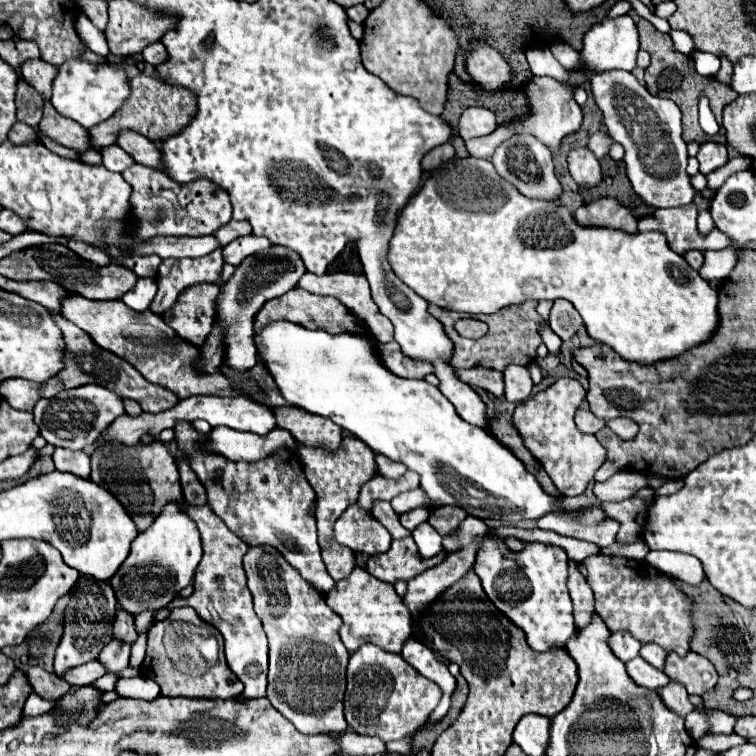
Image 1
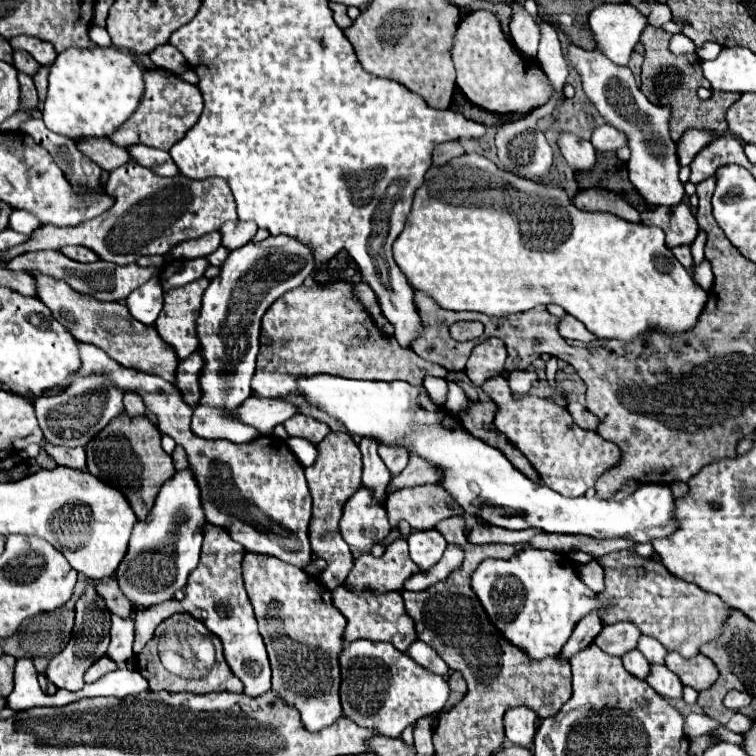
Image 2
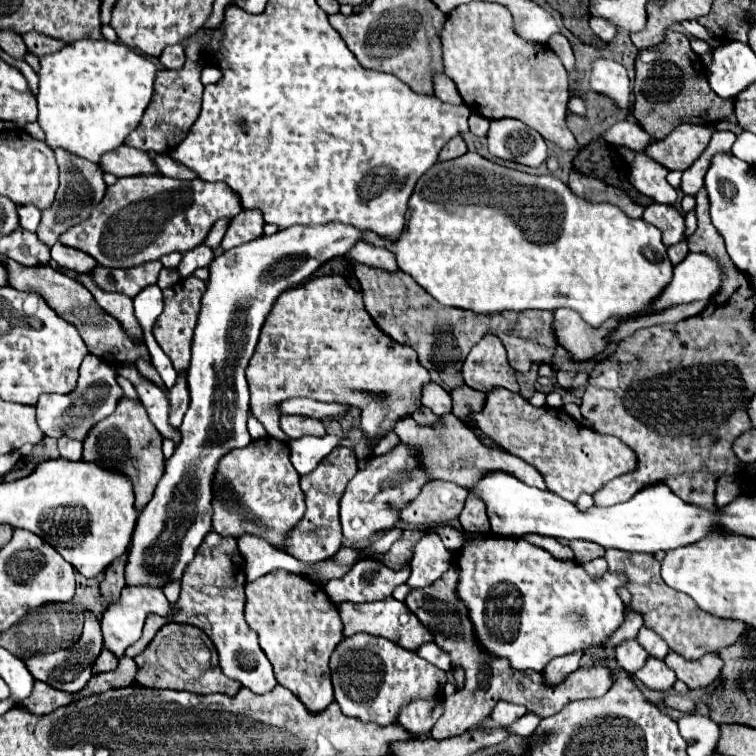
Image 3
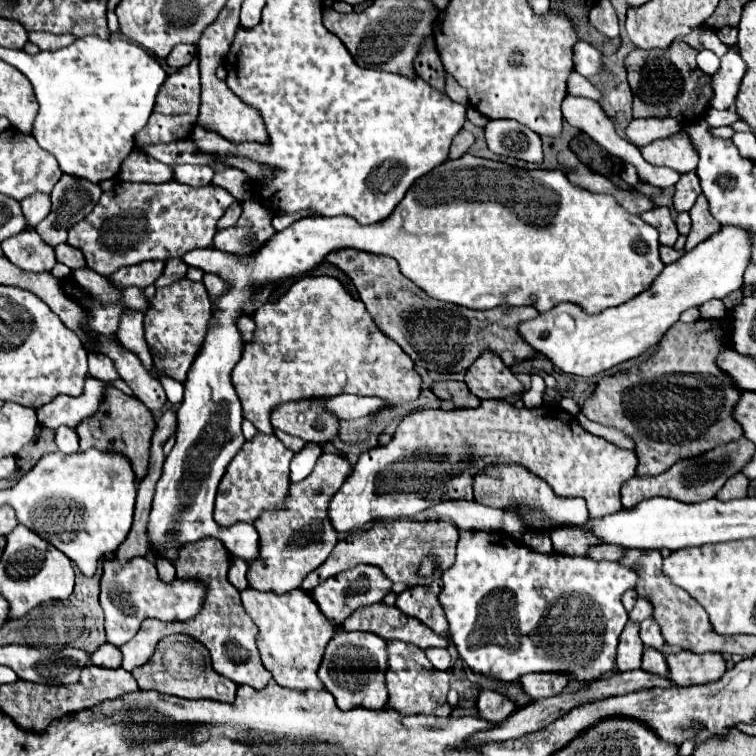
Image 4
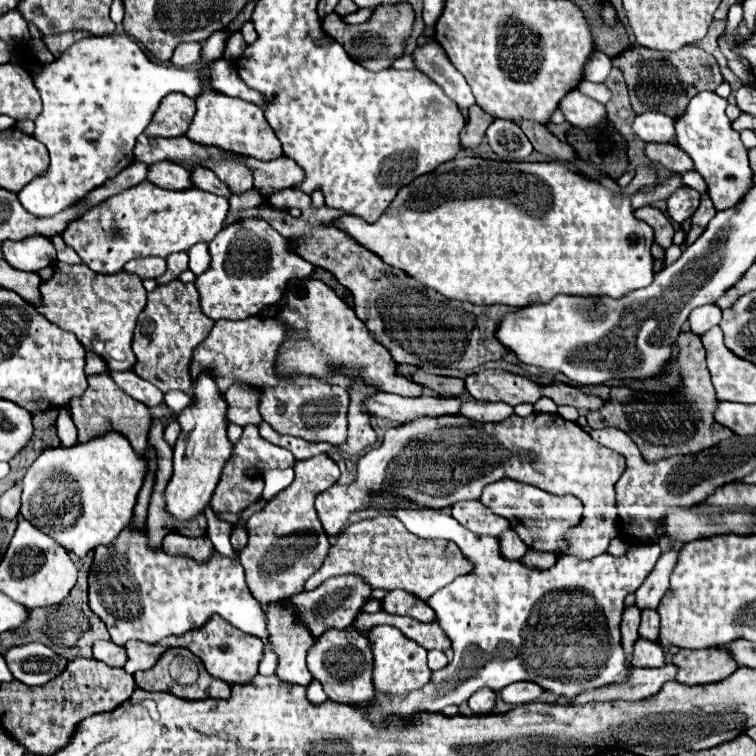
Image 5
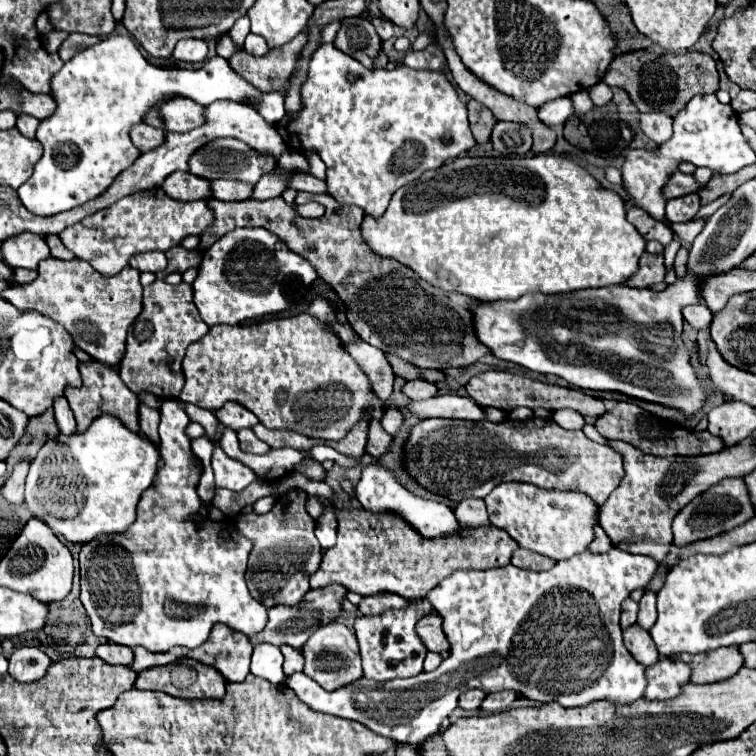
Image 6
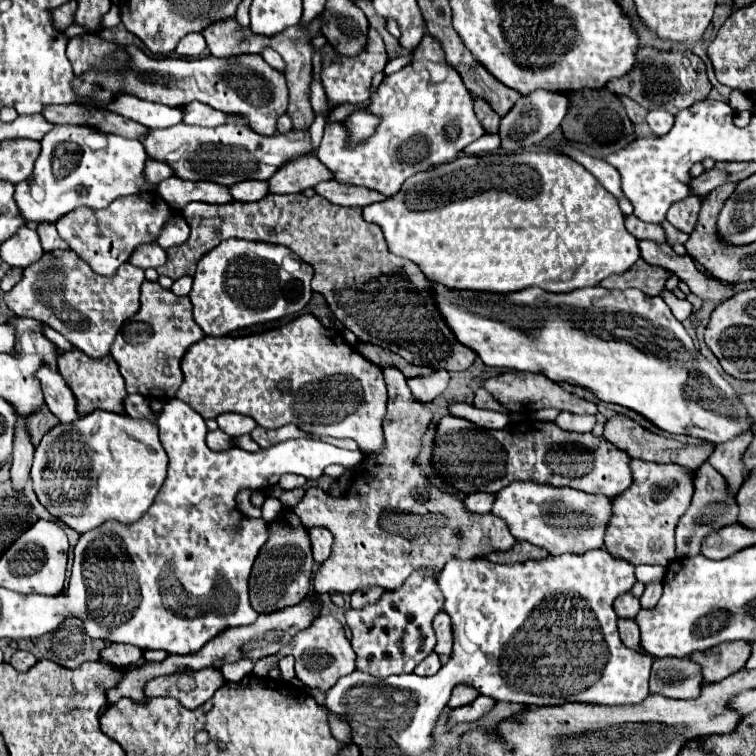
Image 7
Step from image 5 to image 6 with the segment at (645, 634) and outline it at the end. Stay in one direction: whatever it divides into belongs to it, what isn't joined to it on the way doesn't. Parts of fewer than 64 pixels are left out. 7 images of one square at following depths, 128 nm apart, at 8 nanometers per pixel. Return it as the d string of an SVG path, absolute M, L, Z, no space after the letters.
M646 592L640 600L640 614L638 614L638 624L644 630L650 630L652 624L656 622L656 592Z

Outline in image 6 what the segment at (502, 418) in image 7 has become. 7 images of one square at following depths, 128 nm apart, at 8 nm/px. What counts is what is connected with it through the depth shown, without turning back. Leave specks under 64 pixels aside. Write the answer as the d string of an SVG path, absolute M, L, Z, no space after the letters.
M440 394L430 400L412 402L410 412L420 418L462 418L462 420L486 420L484 408L480 408L474 400L458 396L458 394Z

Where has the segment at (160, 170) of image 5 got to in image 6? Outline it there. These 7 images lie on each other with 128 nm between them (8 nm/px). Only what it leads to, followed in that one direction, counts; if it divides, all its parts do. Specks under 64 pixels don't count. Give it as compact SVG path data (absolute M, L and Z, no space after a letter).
M174 172L164 180L164 190L168 196L176 200L204 200L212 198L210 182L200 180L198 176L192 176L188 172Z

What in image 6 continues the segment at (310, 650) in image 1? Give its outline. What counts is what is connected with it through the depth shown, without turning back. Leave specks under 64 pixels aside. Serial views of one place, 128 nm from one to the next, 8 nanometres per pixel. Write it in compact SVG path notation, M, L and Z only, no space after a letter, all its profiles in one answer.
M282 646L280 652L284 656L284 672L286 672L286 676L290 676L294 672L302 672L304 658L300 656L300 650L294 650L290 646Z

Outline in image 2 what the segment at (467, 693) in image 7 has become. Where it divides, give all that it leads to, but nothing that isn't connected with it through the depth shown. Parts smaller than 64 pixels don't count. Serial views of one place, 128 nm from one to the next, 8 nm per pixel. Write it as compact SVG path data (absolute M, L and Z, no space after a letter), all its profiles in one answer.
M524 706L508 708L508 712L504 712L506 738L518 746L526 746L526 744L534 742L536 722L538 722L538 716L532 710L528 710Z

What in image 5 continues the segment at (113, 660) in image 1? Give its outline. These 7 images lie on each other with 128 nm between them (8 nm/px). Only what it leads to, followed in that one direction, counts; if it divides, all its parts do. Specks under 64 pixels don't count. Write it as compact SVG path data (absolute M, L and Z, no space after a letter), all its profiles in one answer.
M130 522L112 544L94 548L88 576L88 606L106 624L110 640L120 646L128 640L158 644L166 636L182 636L184 632L202 628L210 616L218 614L232 626L264 642L260 674L276 674L276 654L272 652L272 644L268 644L264 608L250 596L238 556L226 558L216 550L206 562L170 556L162 548L152 548L146 532L136 532L136 524Z

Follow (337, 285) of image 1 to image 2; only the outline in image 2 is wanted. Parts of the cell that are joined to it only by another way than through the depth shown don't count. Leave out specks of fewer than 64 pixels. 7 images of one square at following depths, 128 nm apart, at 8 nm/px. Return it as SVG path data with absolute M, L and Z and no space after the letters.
M360 282L360 284L354 284L354 292L360 296L360 302L364 302L368 314L374 318L378 328L382 332L386 332L386 334L392 334L392 324L388 324L388 320L384 320L384 314L382 314L380 306L378 306L378 300L376 300L376 294L372 292L372 288L368 284Z

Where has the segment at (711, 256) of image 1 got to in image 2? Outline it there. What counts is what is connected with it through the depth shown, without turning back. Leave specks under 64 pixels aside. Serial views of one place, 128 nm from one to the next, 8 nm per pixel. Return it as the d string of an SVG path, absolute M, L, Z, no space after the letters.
M704 259L700 265L696 266L693 277L704 290L709 291L714 282L714 274L711 270L710 262Z

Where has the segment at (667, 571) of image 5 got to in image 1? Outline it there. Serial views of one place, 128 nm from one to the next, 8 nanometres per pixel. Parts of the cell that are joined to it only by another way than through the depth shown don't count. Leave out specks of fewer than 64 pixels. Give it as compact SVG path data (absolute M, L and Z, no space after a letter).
M612 632L610 638L608 638L608 646L612 648L612 652L622 660L622 662L628 662L632 658L638 656L642 644L636 642L636 638L628 632Z

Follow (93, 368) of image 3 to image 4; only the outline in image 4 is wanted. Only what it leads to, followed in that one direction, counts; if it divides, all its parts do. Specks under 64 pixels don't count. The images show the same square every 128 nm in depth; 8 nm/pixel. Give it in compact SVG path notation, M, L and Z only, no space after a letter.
M86 378L86 386L84 386L84 394L72 398L72 396L56 396L56 400L48 402L46 406L38 408L38 422L44 424L50 430L56 430L58 426L70 426L76 428L76 424L88 416L92 416L102 400L102 392L104 392L104 382L94 380L94 378Z

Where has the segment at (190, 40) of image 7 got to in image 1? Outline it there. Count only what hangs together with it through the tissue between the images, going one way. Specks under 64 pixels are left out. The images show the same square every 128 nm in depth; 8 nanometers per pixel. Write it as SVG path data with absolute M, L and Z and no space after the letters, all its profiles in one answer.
M154 42L154 44L150 44L148 48L144 48L142 56L144 56L144 60L146 60L148 64L152 64L152 66L158 66L158 64L162 64L164 60L168 60L168 54L166 54L166 48L164 48L162 42Z

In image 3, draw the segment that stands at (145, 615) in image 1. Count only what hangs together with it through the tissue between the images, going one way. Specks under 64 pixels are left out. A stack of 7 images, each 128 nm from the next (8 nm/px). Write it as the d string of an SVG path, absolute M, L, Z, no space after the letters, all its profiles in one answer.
M210 532L204 538L204 542L200 544L200 548L196 550L192 564L188 564L188 568L184 570L182 592L180 592L180 600L176 604L180 610L166 618L150 614L146 618L140 640L136 644L132 644L124 652L124 656L136 658L140 652L144 652L144 648L150 644L150 640L156 636L156 632L166 622L192 624L192 626L204 630L206 636L214 642L218 660L220 660L220 668L228 678L238 680L244 688L250 688L256 694L270 692L276 686L276 680L274 680L272 664L268 664L268 658L264 656L264 652L258 646L256 632L252 632L244 620L244 600L246 600L244 584L246 584L244 560L238 552L236 540L232 540L230 536L220 536L216 532Z

